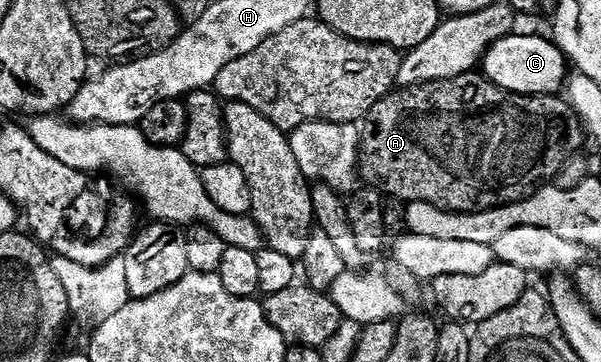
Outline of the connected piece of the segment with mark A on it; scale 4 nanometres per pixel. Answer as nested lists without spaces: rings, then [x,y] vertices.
[[[472,71],[465,75],[457,75],[453,79],[441,79],[424,85],[408,85],[398,91],[392,91],[381,98],[367,112],[366,124],[362,126],[359,138],[359,175],[368,186],[374,187],[388,198],[404,203],[424,201],[438,209],[450,213],[483,213],[486,209],[500,209],[503,205],[511,205],[515,201],[524,201],[539,192],[548,183],[554,182],[557,171],[565,162],[580,152],[585,141],[585,130],[574,109],[562,96],[531,96],[515,94],[503,90],[485,77],[482,72]]]

